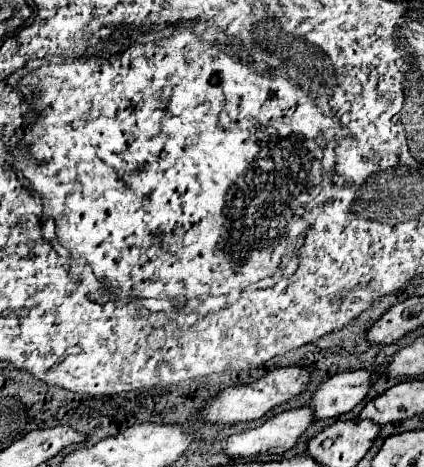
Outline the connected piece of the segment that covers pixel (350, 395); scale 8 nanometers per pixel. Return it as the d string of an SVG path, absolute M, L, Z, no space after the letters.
M367 370L343 372L325 378L311 394L309 408L315 418L331 418L353 410L369 392L371 374Z

